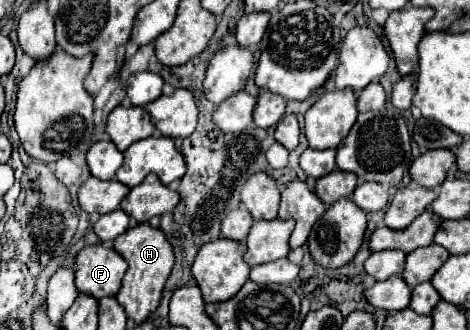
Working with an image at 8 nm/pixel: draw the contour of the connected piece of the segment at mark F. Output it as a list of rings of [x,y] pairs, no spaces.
[[[88,245],[76,257],[76,287],[80,293],[94,295],[94,299],[118,295],[126,267],[126,261],[114,249]]]

